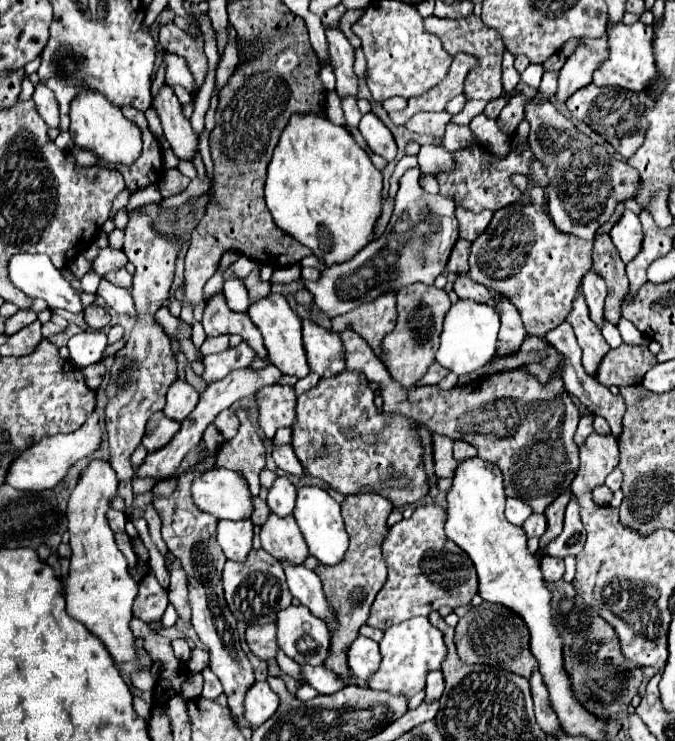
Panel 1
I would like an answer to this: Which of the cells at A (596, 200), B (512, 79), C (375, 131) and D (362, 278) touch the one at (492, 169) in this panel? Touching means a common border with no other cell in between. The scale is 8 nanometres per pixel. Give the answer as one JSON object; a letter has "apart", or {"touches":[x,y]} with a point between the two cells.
{"A":{"touches":[538,160]},"B":"apart","C":"apart","D":{"touches":[449,197]}}

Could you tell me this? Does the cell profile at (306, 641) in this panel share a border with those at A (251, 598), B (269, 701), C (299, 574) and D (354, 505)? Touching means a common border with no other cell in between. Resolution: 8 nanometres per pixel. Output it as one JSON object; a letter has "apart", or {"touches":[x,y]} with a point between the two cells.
{"A":{"touches":[280,611]},"B":"apart","C":{"touches":[315,615]},"D":{"touches":[328,647]}}

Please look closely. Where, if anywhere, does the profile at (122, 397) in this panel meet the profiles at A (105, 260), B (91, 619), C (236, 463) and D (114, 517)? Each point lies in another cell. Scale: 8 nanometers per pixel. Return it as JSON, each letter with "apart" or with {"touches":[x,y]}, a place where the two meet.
{"A":{"touches":[125,254]},"B":{"touches":[115,472]},"C":"apart","D":"apart"}

